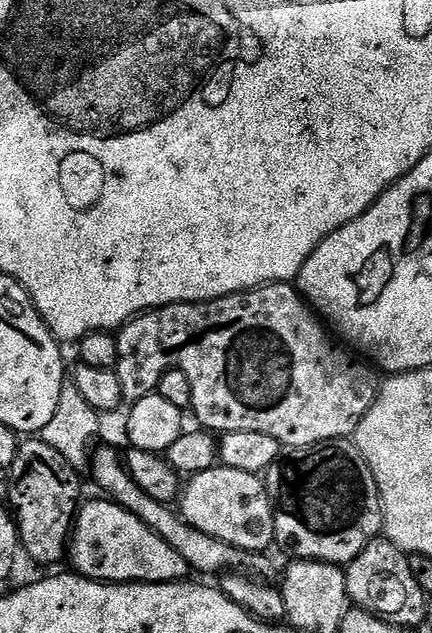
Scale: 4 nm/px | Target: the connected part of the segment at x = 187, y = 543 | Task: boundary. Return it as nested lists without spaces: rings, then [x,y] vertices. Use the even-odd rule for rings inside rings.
[[[98,447],[90,455],[90,472],[92,471],[93,477],[96,478],[97,485],[104,490],[101,492],[105,496],[111,497],[130,513],[134,513],[150,529],[154,529],[154,533],[158,533],[158,537],[162,537],[162,541],[166,541],[166,545],[172,546],[187,561],[189,568],[195,574],[197,571],[200,575],[220,577],[225,573],[244,572],[252,577],[268,577],[266,575],[271,573],[272,563],[267,559],[269,557],[267,554],[243,551],[234,545],[226,545],[226,541],[218,541],[214,537],[194,529],[186,522],[184,516],[173,510],[169,504],[154,501],[154,497],[150,497],[146,493],[142,493],[142,489],[138,489],[134,477],[130,477],[125,460],[114,448]]]

